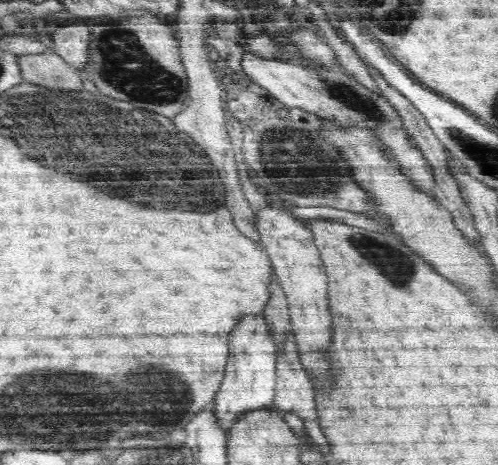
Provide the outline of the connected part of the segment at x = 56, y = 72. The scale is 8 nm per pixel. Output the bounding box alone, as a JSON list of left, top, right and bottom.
[19,50,84,91]

